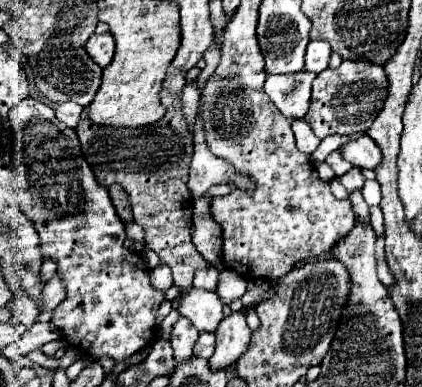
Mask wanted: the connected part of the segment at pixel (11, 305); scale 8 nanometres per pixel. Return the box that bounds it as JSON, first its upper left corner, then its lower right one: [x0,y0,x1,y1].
[7,292,37,326]

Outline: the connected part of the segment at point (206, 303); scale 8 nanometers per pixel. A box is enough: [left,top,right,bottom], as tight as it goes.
[177,288,223,332]

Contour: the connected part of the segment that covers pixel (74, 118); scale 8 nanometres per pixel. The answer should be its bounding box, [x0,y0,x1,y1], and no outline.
[55,102,83,128]

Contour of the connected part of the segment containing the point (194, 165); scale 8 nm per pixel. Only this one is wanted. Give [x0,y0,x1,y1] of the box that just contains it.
[187,100,251,198]

